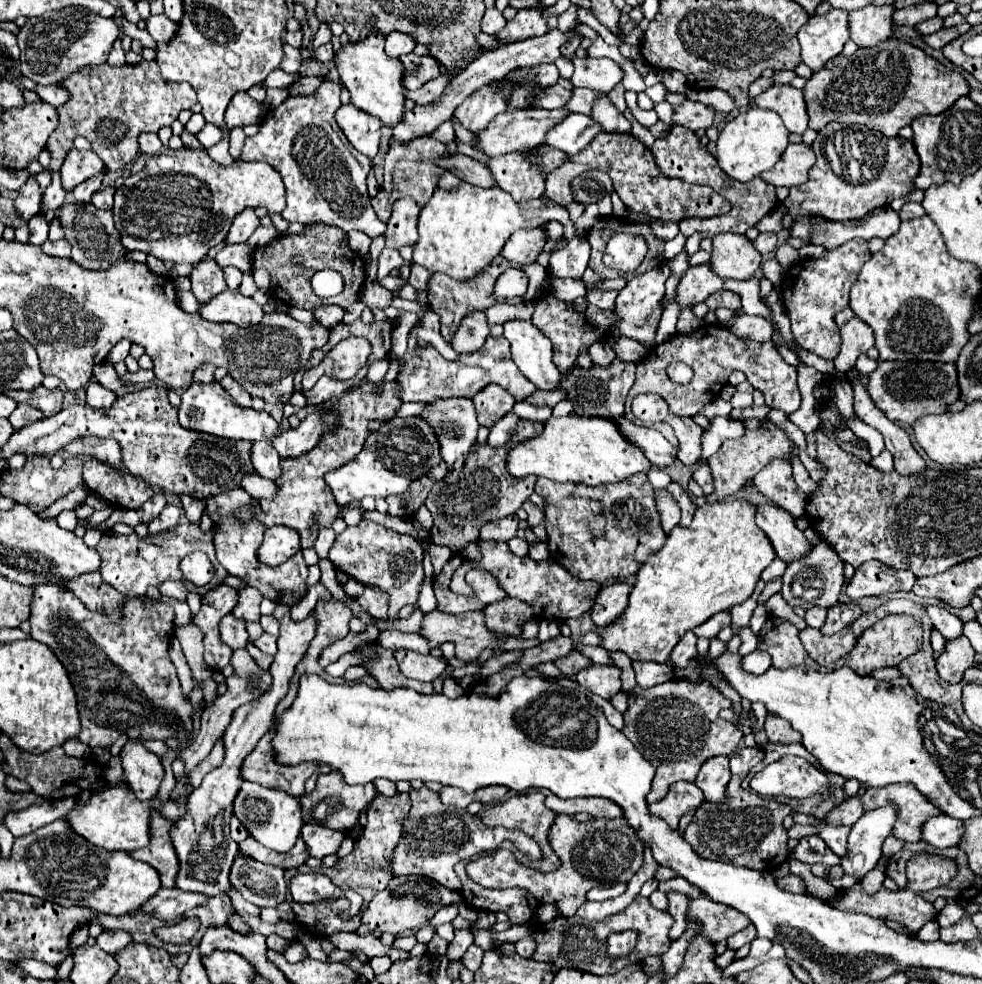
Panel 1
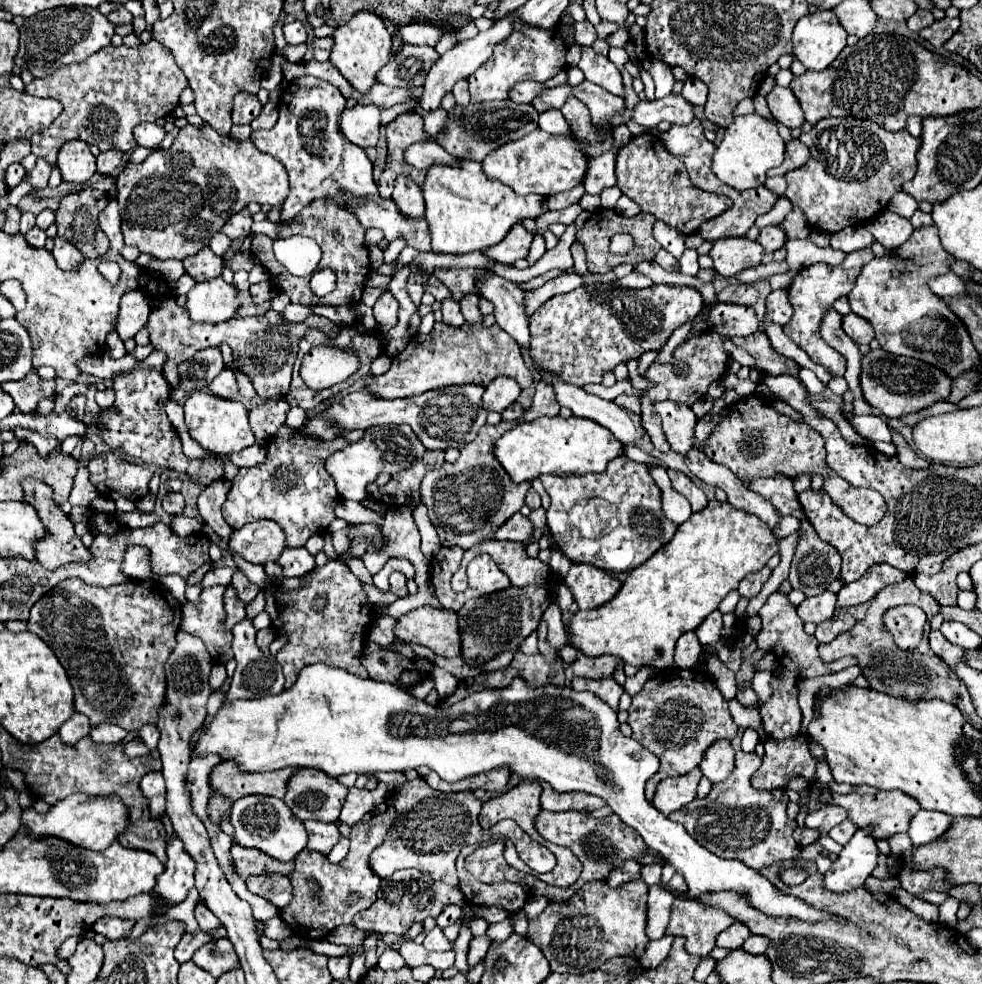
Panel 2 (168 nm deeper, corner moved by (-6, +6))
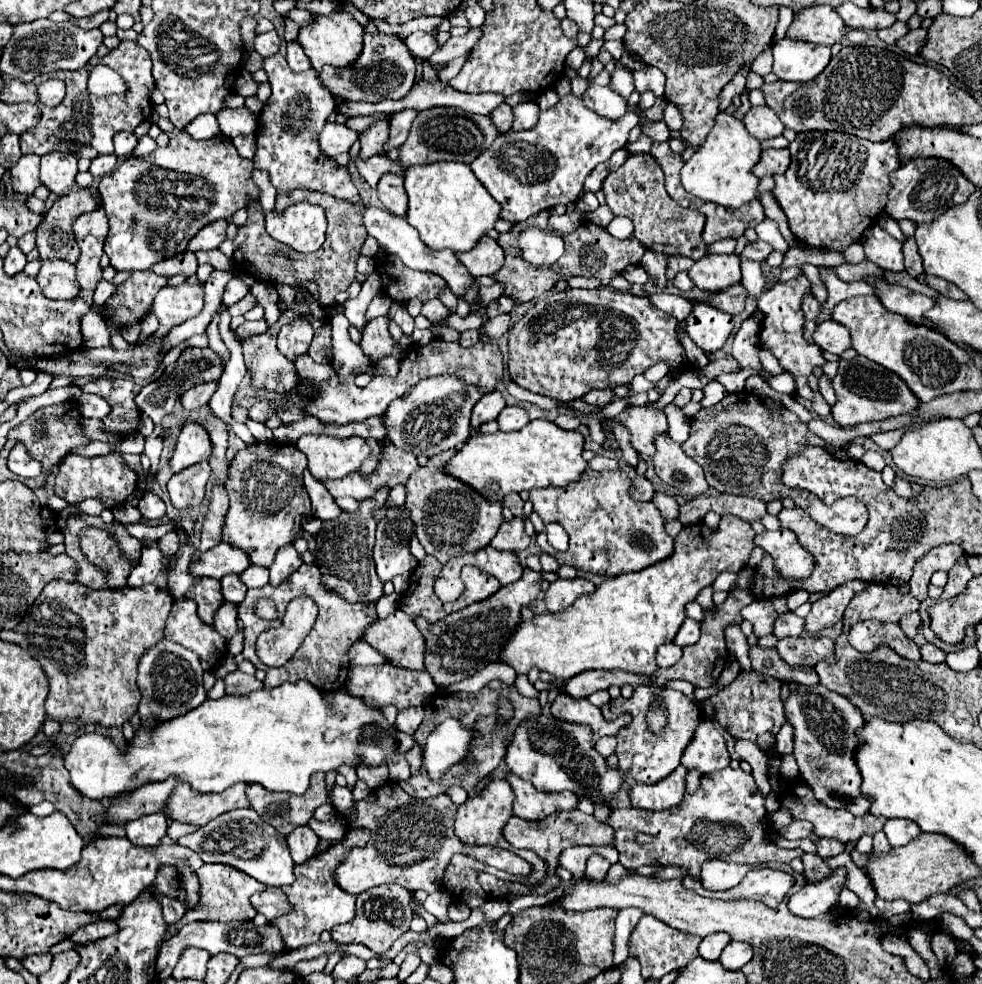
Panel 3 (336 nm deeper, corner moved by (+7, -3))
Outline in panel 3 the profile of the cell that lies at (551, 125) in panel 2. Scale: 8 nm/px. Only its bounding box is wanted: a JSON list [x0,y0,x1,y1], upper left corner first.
[512,102,538,130]

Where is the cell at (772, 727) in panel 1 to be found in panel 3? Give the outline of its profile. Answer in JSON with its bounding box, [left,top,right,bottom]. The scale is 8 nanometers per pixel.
[712,672,786,750]

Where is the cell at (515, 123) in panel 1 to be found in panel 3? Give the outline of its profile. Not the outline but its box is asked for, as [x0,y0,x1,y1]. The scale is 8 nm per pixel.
[398,108,500,168]

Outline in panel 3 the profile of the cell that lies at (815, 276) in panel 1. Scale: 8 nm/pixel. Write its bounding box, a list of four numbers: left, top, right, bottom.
[758,276,826,400]

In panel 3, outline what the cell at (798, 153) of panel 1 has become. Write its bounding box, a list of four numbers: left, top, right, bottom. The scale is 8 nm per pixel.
[752,150,790,178]

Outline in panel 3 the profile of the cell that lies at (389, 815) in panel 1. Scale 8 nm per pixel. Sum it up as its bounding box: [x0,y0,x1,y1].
[274,830,358,948]

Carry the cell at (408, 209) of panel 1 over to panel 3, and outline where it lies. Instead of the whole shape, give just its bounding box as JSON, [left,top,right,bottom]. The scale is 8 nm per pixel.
[378,172,408,216]

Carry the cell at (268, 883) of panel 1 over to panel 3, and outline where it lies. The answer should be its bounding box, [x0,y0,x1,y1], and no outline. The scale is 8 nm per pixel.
[252,888,290,922]

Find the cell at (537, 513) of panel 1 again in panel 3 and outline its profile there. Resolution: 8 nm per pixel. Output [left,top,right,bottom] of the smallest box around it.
[504,494,524,516]

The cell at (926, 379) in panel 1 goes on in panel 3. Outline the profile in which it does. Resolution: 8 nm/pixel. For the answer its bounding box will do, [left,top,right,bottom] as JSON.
[830,356,918,428]

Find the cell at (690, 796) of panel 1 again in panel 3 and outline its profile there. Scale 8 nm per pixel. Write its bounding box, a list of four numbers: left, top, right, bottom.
[630,764,686,810]

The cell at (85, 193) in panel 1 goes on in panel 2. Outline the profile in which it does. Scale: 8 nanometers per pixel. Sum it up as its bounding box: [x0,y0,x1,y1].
[97,149,123,175]

